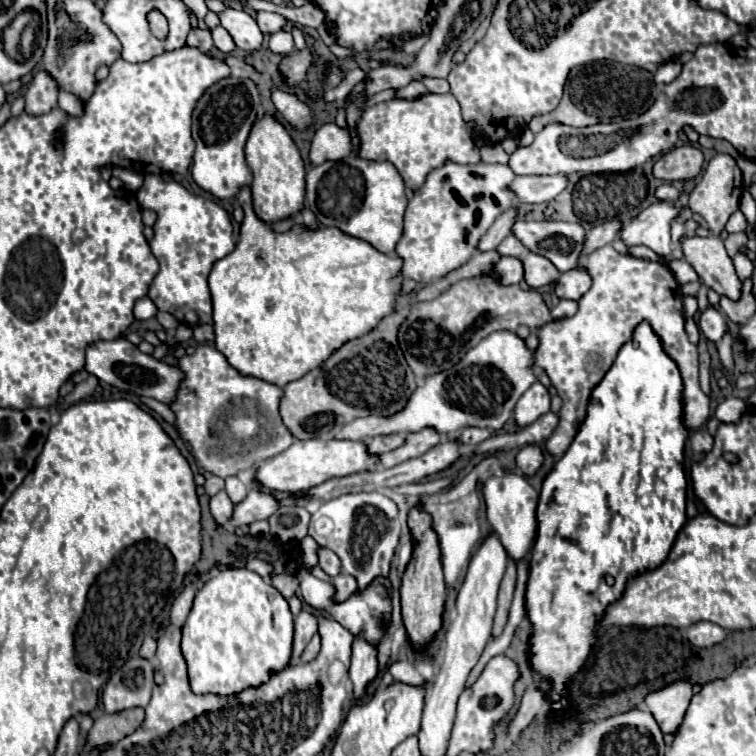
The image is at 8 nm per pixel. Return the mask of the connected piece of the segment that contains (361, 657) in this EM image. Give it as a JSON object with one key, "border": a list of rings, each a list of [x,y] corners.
{"border":[[[356,636],[352,642],[352,664],[350,664],[350,680],[352,680],[352,698],[362,700],[370,682],[378,674],[378,650],[362,636]]]}

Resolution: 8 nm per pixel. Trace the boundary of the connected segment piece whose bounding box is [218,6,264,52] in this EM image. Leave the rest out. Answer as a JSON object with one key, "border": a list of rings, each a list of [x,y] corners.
{"border":[[[226,6],[222,12],[218,12],[220,18],[220,26],[224,26],[228,30],[228,34],[232,36],[232,40],[236,42],[238,48],[246,50],[246,52],[254,52],[260,48],[262,44],[262,32],[256,24],[256,20],[246,14],[244,10],[236,10]]]}

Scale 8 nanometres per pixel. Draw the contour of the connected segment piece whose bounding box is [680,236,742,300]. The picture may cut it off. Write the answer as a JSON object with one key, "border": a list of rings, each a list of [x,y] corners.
{"border":[[[684,236],[680,238],[680,246],[684,260],[696,270],[708,288],[732,300],[740,298],[742,282],[738,280],[734,264],[718,236]]]}

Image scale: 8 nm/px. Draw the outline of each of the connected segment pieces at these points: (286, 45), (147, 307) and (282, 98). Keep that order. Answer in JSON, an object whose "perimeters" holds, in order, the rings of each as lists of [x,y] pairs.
{"perimeters":[[[[280,30],[280,32],[274,32],[270,36],[270,50],[276,52],[276,54],[286,54],[286,52],[292,52],[294,50],[294,40],[292,40],[292,34],[288,30]]],[[[147,296],[136,301],[133,309],[135,319],[140,321],[154,317],[157,312],[155,304]]],[[[284,90],[272,92],[274,106],[282,112],[284,120],[288,120],[296,128],[306,128],[312,122],[312,114],[304,102],[300,102],[294,94],[288,94]]]]}

